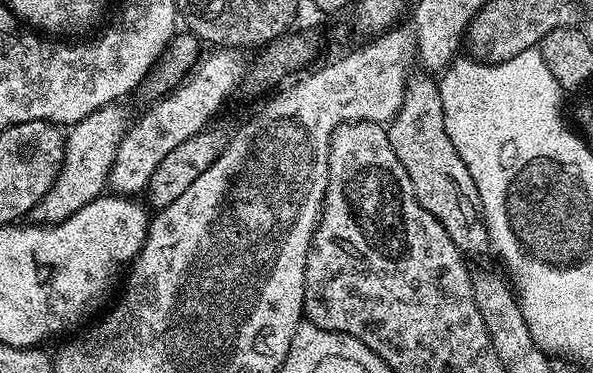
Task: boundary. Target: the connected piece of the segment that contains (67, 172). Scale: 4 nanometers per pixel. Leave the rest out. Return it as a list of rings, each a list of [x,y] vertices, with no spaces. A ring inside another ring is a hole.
[[[119,103],[106,105],[93,111],[85,119],[81,119],[76,125],[70,126],[65,137],[67,146],[63,156],[63,166],[45,199],[41,199],[41,203],[37,203],[33,211],[36,222],[56,225],[58,221],[69,219],[69,215],[77,215],[77,211],[93,203],[93,199],[104,196],[111,179],[113,159],[129,128],[127,113],[121,106],[122,104]]]

